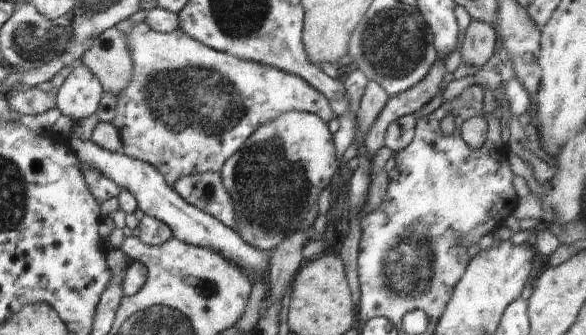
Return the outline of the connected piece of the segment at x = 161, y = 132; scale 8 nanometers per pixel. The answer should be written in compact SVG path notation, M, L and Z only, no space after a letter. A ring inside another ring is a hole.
M130 19L120 21L115 28L126 37L133 75L126 89L117 96L116 117L111 125L121 136L123 154L150 163L169 187L174 188L182 175L221 174L226 161L242 148L246 139L258 131L258 127L282 113L314 113L326 124L335 118L326 97L298 75L210 49L181 28L162 34L150 29L146 23L135 24Z

